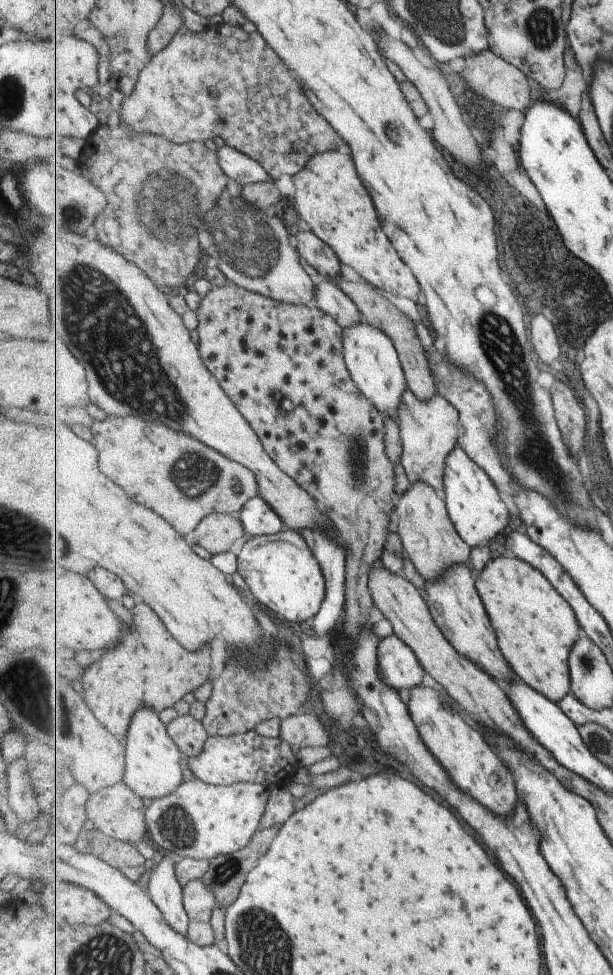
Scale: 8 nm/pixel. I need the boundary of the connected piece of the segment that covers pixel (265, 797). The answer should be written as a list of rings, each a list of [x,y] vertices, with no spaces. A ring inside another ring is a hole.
[[[194,778],[181,783],[175,792],[154,799],[146,808],[148,834],[163,853],[177,854],[179,859],[214,859],[236,853],[249,844],[265,818],[271,790],[265,784],[237,782],[212,785]]]

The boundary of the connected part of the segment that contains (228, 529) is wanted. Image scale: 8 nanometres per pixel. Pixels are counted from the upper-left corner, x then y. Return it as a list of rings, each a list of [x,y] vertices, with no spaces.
[[[211,513],[197,526],[192,539],[213,555],[229,552],[229,548],[245,536],[238,514]]]

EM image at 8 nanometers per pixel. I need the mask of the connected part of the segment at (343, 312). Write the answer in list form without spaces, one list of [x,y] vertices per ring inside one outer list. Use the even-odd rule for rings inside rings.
[[[329,280],[316,281],[314,304],[330,314],[344,329],[359,324],[364,318],[353,298]]]

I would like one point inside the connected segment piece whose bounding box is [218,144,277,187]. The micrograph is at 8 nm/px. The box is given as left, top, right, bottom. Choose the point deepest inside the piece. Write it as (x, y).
(244, 169)

